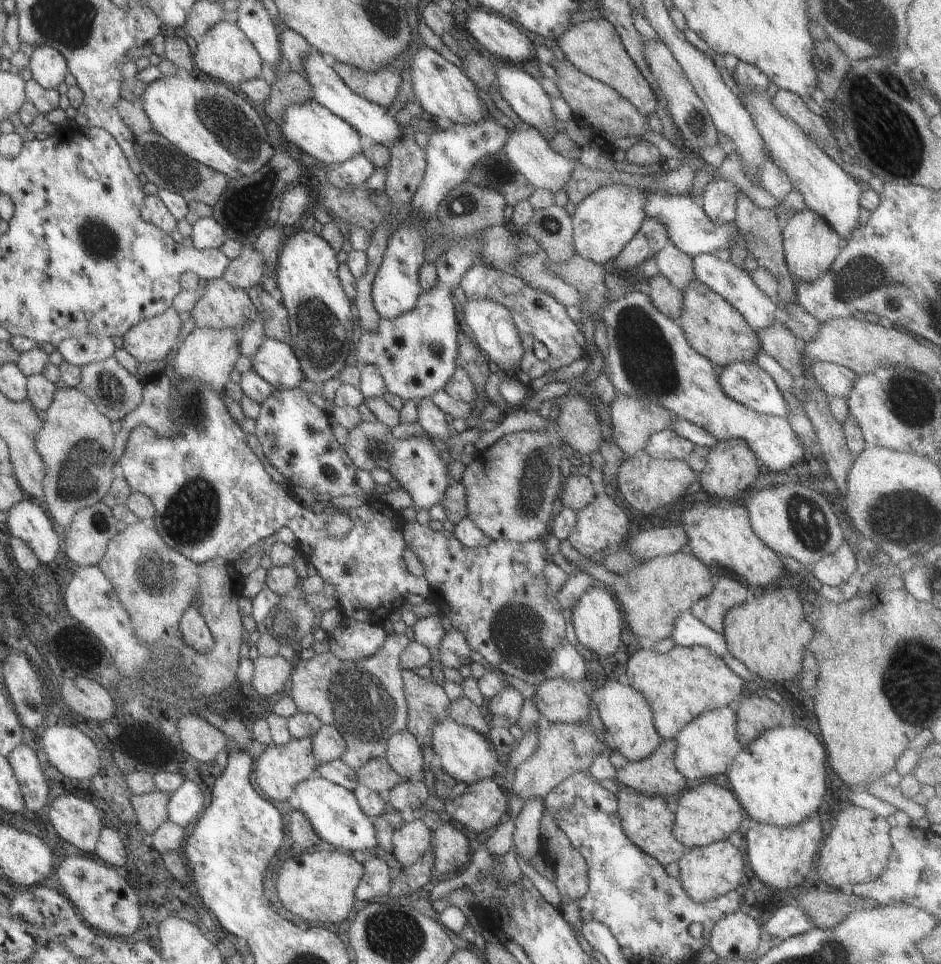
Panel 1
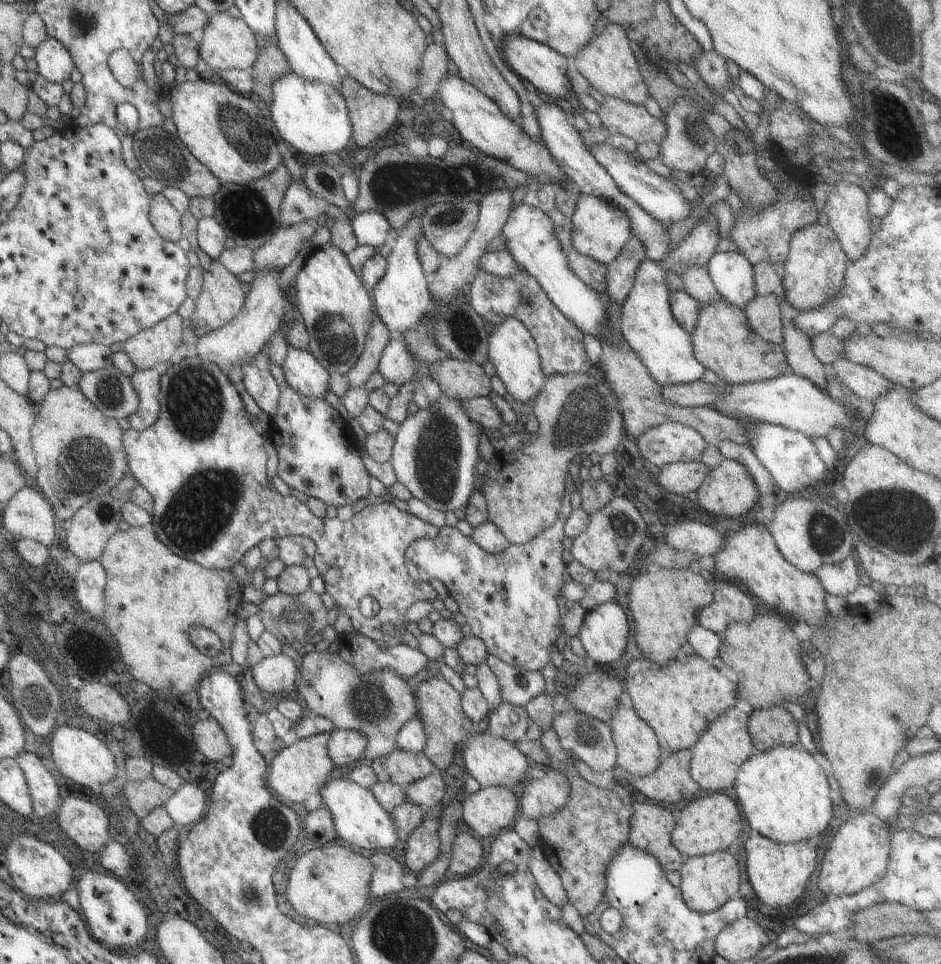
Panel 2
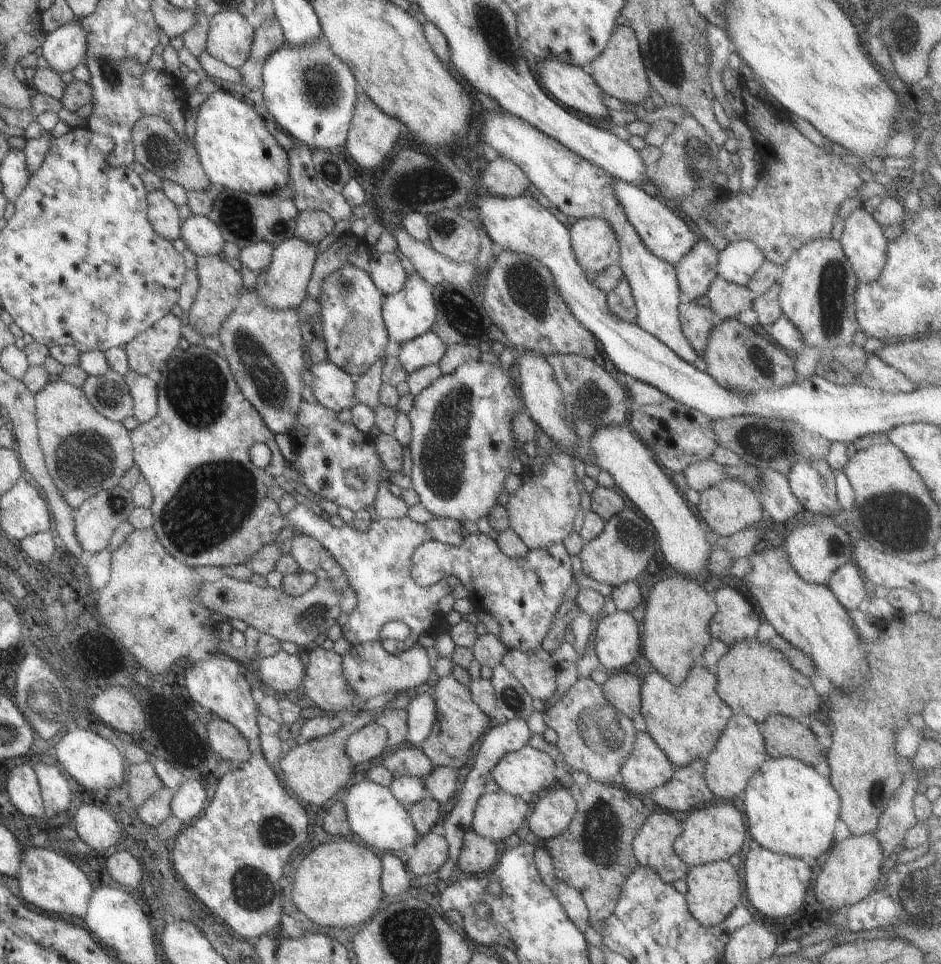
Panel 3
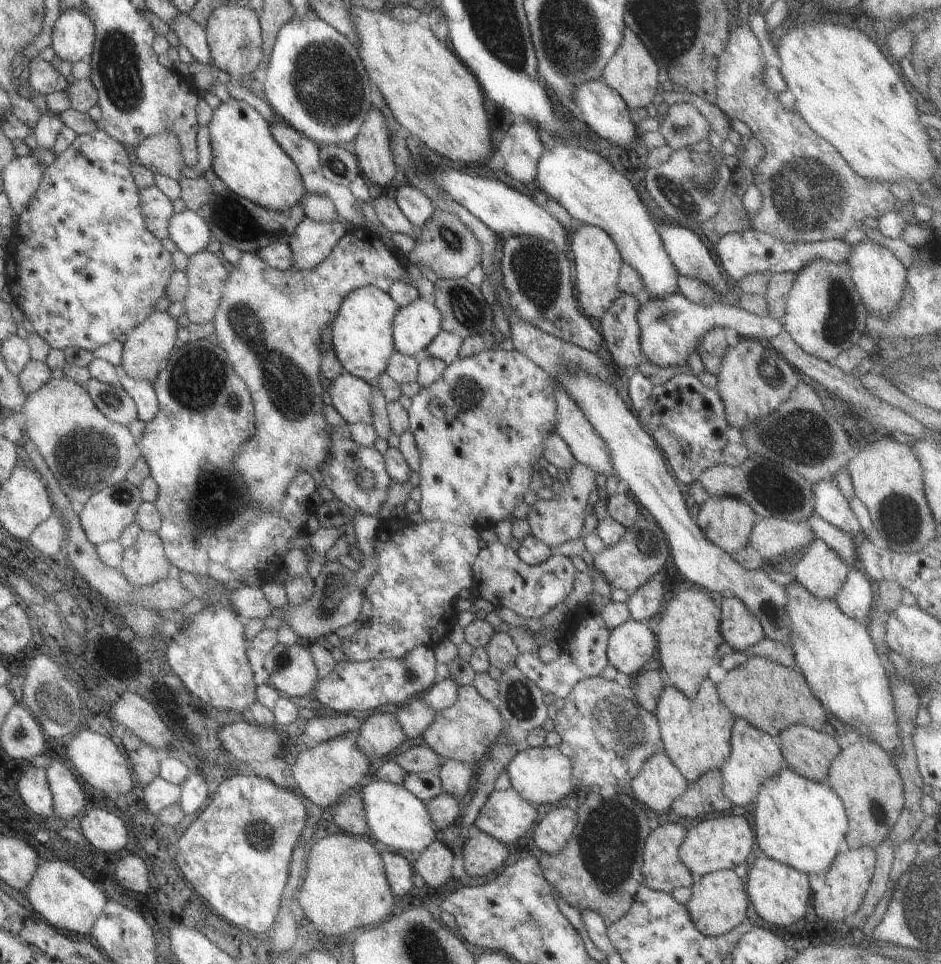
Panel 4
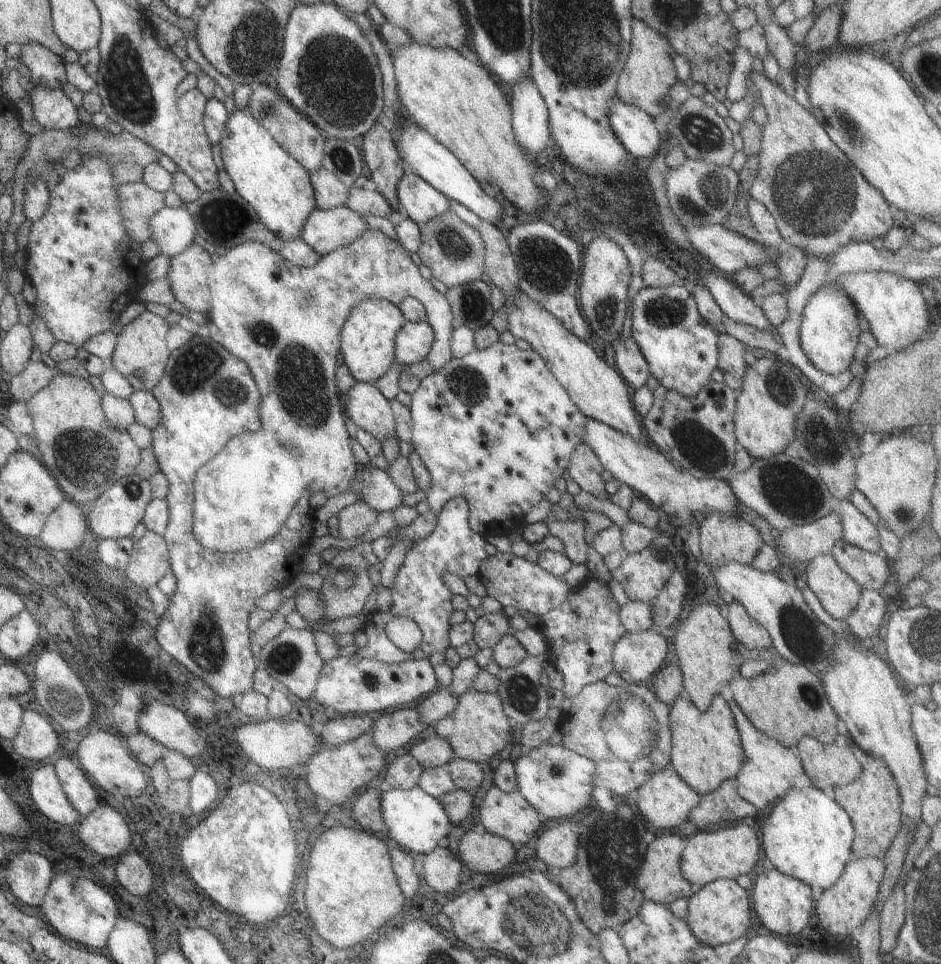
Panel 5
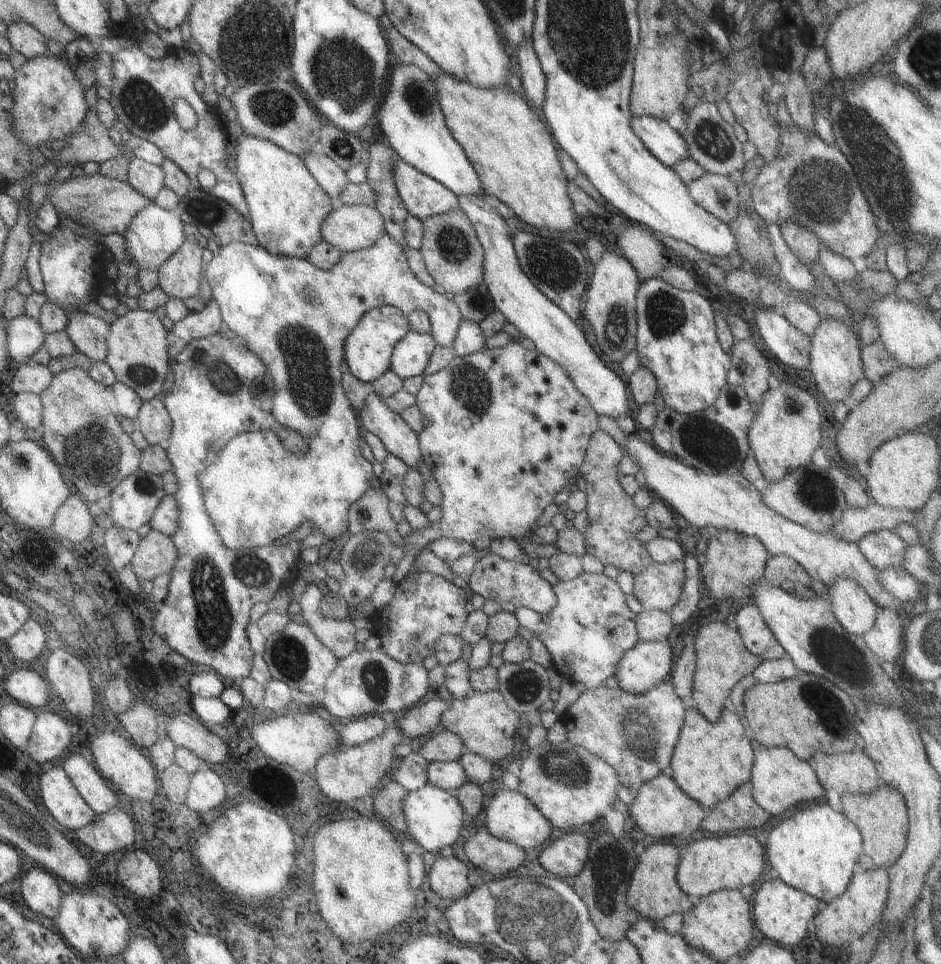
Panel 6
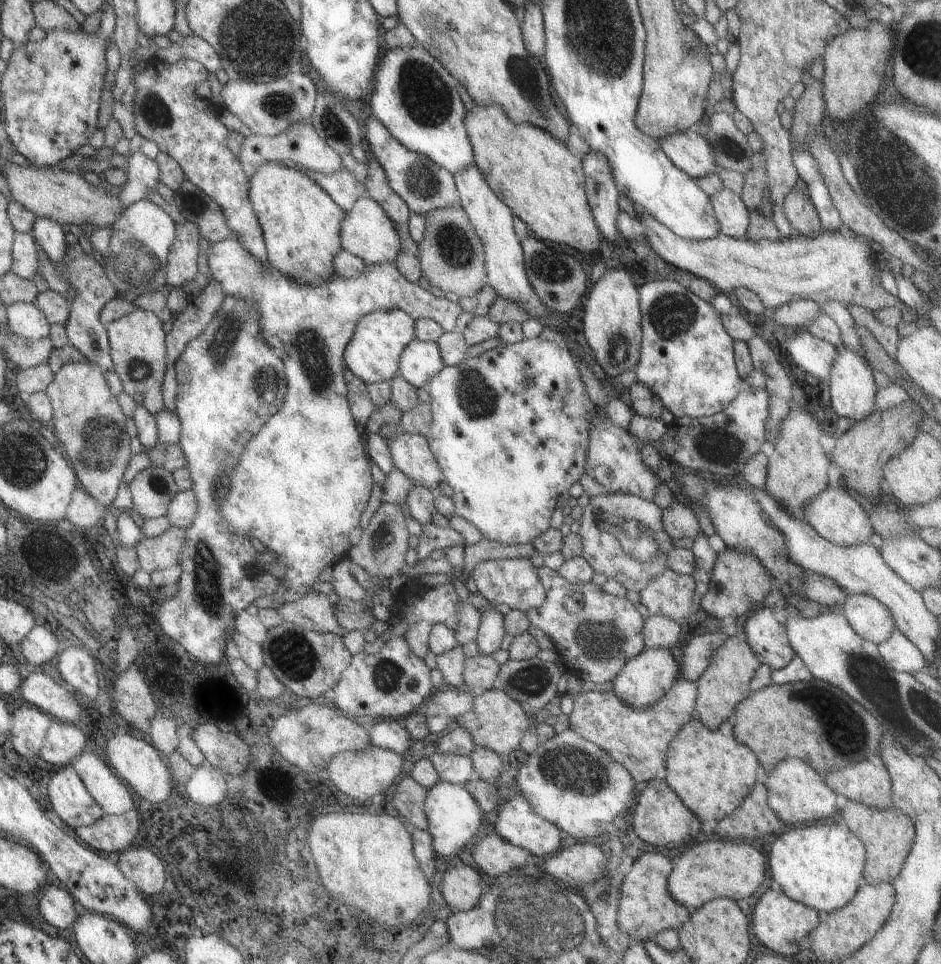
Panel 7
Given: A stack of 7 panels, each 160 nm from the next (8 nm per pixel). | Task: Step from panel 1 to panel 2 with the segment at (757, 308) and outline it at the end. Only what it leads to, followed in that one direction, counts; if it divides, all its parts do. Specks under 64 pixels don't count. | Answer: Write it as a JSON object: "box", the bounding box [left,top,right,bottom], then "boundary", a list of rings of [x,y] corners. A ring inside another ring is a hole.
{"box":[704,249,755,308],"boundary":[[[737,249],[716,250],[704,267],[725,302],[742,308],[755,296],[752,264]]]}

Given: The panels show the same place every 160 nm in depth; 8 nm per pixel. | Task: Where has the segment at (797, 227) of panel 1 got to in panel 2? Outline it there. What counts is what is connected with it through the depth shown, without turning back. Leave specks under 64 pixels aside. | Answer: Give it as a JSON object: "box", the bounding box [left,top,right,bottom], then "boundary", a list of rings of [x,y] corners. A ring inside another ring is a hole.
{"box":[780,225,849,312],"boundary":[[[807,225],[795,231],[782,262],[780,286],[786,303],[797,312],[818,309],[836,296],[842,286],[844,268],[849,264],[836,236],[827,225]]]}

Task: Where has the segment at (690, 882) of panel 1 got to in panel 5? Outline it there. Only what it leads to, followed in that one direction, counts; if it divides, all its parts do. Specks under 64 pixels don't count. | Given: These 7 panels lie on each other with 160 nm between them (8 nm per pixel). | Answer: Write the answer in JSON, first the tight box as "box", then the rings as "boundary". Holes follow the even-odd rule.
{"box":[685,879,750,947],"boundary":[[[717,879],[705,886],[695,888],[686,902],[685,924],[700,943],[714,947],[750,934],[749,891],[739,887],[734,880]]]}

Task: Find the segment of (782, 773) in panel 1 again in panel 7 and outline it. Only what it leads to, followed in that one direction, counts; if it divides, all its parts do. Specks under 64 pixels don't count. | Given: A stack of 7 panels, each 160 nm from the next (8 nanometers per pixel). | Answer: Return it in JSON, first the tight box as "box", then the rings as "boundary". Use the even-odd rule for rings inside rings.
{"box":[767,817,866,912],"boundary":[[[836,817],[813,820],[781,832],[771,842],[767,852],[767,866],[769,866],[769,876],[779,884],[780,892],[783,892],[787,898],[801,902],[801,904],[805,904],[817,912],[821,912],[821,910],[831,912],[831,910],[845,906],[853,898],[853,894],[859,889],[859,886],[866,884],[862,876],[864,866],[863,844]]]}

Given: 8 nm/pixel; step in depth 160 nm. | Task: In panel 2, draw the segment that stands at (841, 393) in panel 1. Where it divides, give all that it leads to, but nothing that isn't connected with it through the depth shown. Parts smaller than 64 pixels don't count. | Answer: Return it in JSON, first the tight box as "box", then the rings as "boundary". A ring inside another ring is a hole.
{"box":[826,359,894,400],"boundary":[[[837,359],[826,366],[827,373],[833,373],[839,380],[859,398],[872,400],[894,386],[889,379],[878,375],[874,370],[855,364],[847,359]]]}

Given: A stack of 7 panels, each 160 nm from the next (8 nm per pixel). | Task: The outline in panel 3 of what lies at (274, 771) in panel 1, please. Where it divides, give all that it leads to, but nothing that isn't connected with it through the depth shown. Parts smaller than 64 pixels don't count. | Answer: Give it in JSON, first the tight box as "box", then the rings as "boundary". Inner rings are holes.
{"box":[278,710,376,810],"boundary":[[[370,710],[362,713],[355,713],[355,720],[347,724],[342,724],[332,733],[308,740],[303,744],[283,753],[278,765],[281,770],[281,784],[301,802],[307,802],[312,808],[317,810],[317,806],[323,806],[329,798],[337,798],[340,790],[347,787],[347,782],[353,774],[353,770],[359,768],[352,760],[347,758],[344,751],[345,739],[365,724],[371,722],[376,714]]]}

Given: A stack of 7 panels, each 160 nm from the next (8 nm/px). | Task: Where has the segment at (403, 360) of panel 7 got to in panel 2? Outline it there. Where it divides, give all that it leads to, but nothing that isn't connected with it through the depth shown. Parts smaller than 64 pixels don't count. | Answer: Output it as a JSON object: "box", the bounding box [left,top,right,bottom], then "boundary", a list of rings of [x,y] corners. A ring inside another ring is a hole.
{"box":[370,213,432,337],"boundary":[[[423,213],[413,215],[401,229],[397,230],[397,239],[387,254],[386,269],[381,280],[370,290],[375,314],[387,327],[391,337],[397,337],[415,328],[430,310],[432,298],[428,291],[429,279],[422,271],[416,255],[416,238],[422,235],[420,218]]]}

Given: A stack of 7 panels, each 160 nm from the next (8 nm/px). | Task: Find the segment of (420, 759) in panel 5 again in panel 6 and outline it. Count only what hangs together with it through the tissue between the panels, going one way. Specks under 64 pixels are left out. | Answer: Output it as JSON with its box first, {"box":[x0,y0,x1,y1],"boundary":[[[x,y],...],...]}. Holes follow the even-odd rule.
{"box":[419,731,467,762],"boundary":[[[441,731],[420,746],[419,753],[427,762],[457,761],[467,750],[458,736],[452,732]]]}

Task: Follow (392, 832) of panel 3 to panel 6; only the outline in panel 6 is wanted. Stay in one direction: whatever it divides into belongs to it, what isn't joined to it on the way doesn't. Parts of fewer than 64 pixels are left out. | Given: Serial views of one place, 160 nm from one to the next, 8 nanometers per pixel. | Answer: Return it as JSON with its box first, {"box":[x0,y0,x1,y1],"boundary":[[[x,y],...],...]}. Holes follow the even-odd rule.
{"box":[401,784,465,857],"boundary":[[[427,784],[417,790],[408,791],[402,798],[401,810],[406,822],[405,833],[409,834],[428,857],[453,844],[457,836],[463,832],[465,818],[461,803],[450,791],[436,786]]]}

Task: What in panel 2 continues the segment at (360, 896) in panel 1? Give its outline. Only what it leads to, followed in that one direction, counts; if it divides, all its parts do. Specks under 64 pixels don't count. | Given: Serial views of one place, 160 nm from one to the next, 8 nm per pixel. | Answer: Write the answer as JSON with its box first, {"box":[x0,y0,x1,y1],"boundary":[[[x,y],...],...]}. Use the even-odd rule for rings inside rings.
{"box":[368,853,403,900],"boundary":[[[375,853],[369,858],[373,870],[368,884],[368,893],[371,898],[375,900],[375,896],[381,899],[381,896],[387,894],[395,894],[401,892],[403,885],[401,885],[401,866],[395,859],[385,853]]]}

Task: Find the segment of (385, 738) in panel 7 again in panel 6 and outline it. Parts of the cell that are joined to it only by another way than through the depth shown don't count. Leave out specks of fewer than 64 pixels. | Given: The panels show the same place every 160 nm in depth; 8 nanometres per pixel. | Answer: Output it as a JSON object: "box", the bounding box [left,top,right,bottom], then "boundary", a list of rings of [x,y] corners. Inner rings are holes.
{"box":[333,715,385,746],"boundary":[[[366,715],[351,722],[336,723],[333,728],[338,732],[341,744],[351,746],[378,737],[385,729],[385,722],[379,715]]]}

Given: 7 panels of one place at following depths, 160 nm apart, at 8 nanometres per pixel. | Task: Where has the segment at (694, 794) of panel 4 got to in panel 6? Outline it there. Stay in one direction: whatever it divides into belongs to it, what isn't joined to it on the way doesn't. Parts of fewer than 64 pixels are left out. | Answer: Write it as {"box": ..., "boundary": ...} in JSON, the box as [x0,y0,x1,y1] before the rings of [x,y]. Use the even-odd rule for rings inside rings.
{"box":[699,782,769,835],"boundary":[[[749,782],[737,787],[725,800],[720,800],[707,810],[706,817],[699,822],[701,830],[721,835],[733,830],[759,828],[769,820],[769,813],[759,808],[752,799]]]}

